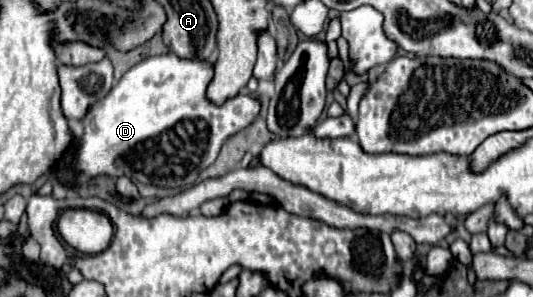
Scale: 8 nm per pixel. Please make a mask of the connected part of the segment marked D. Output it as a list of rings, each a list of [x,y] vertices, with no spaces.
[[[171,52],[133,66],[83,118],[83,136],[75,154],[77,168],[89,176],[127,174],[143,184],[191,186],[201,170],[213,164],[221,144],[253,124],[261,112],[259,98],[243,92],[215,106],[207,98],[211,78],[211,62],[179,58]]]

